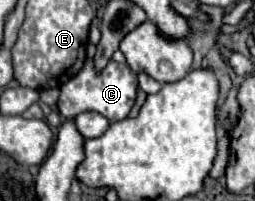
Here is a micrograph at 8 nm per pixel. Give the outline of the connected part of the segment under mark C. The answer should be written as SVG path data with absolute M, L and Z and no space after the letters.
M87 58L81 72L61 86L57 108L65 120L75 118L81 112L99 112L109 122L117 122L129 116L129 110L133 108L135 98L137 98L137 74L127 64L117 64L115 60L109 60L107 66L97 74L93 60Z

